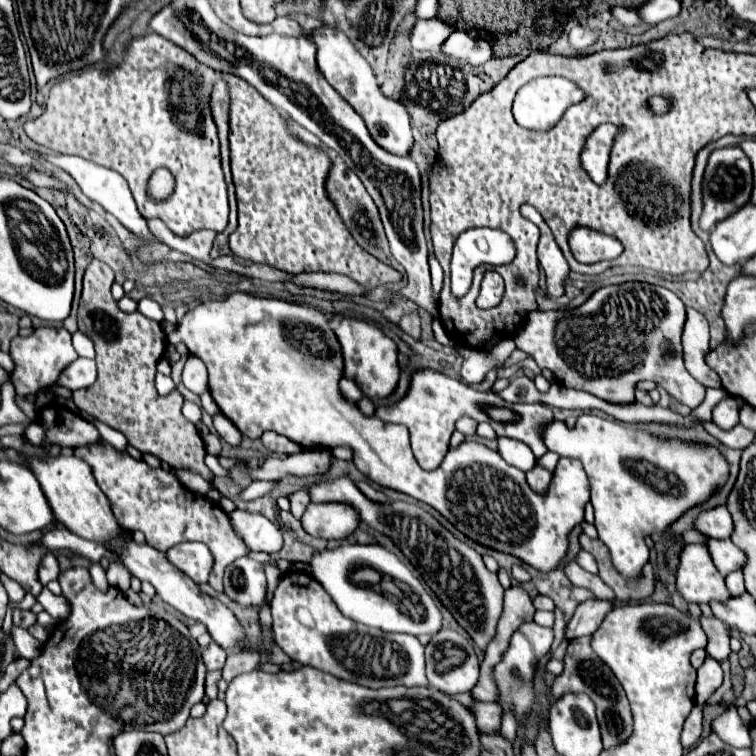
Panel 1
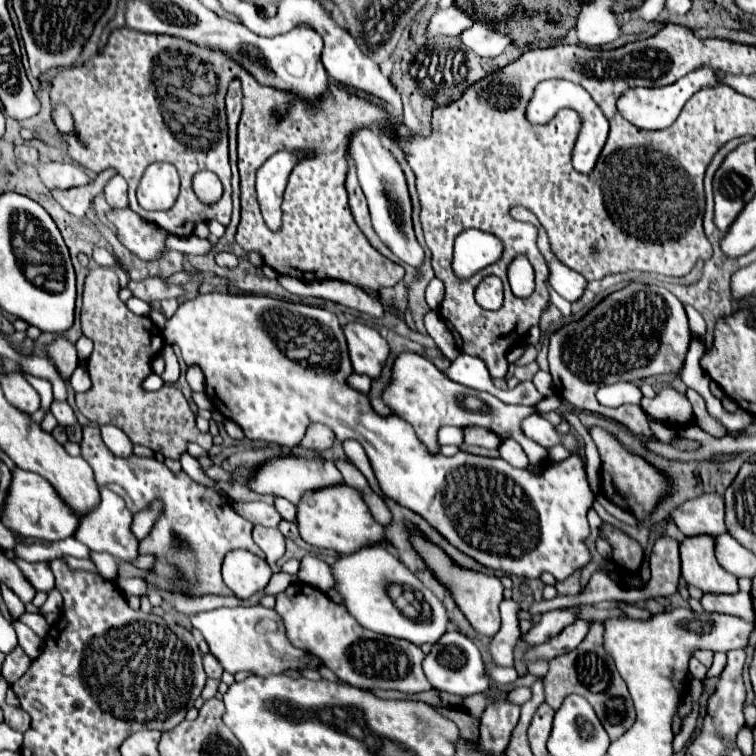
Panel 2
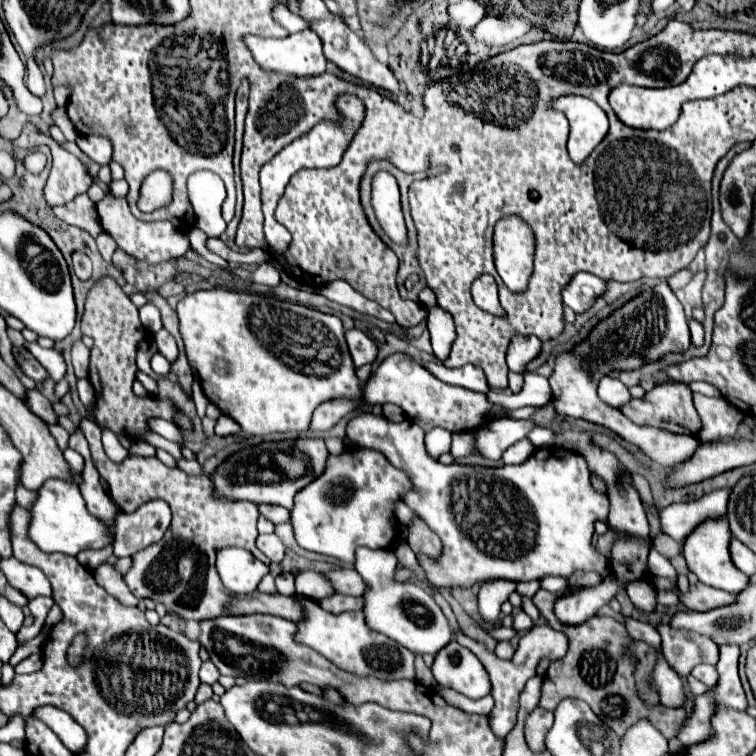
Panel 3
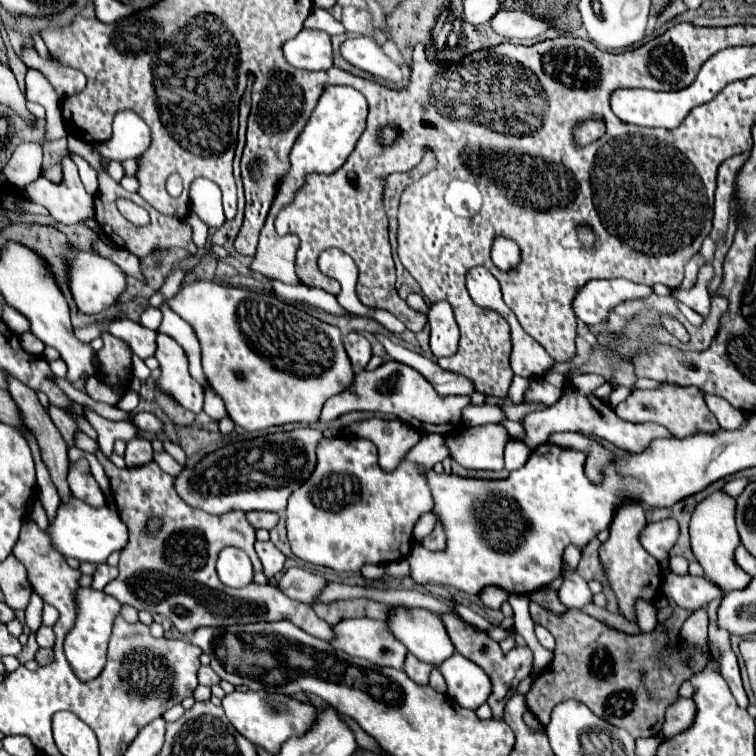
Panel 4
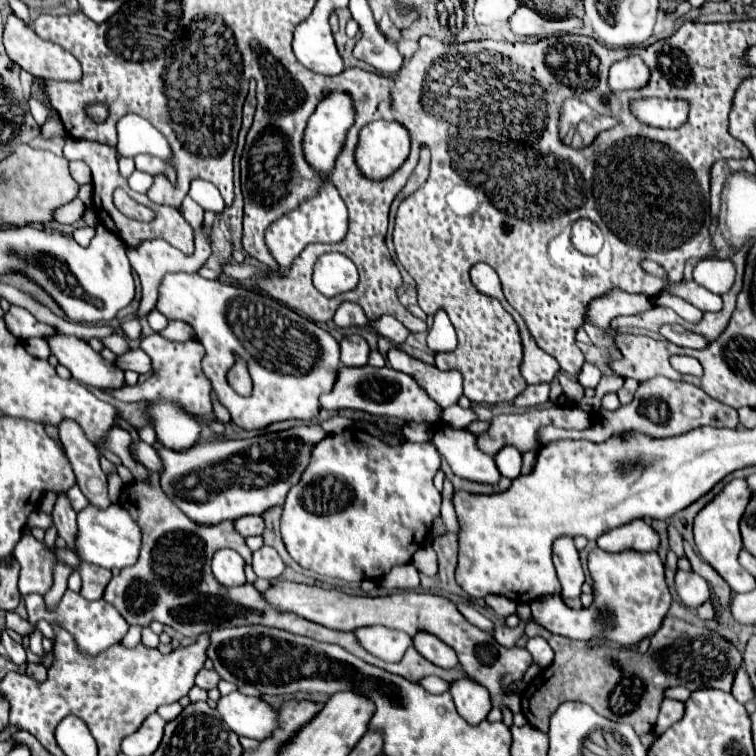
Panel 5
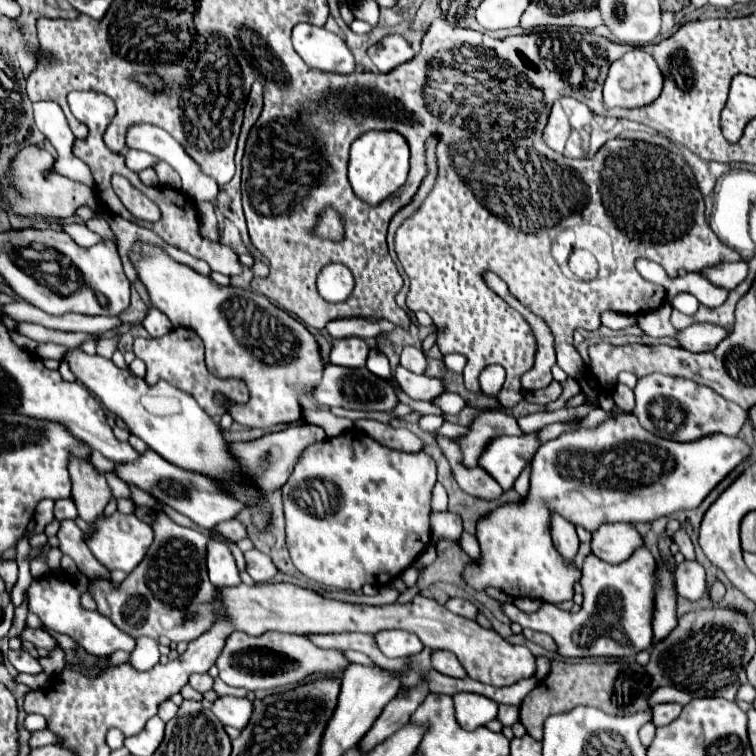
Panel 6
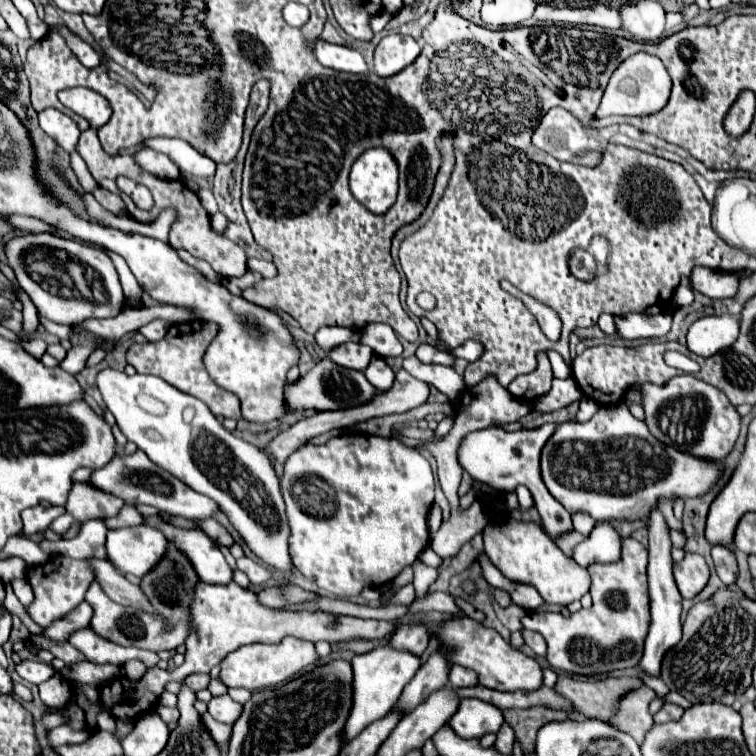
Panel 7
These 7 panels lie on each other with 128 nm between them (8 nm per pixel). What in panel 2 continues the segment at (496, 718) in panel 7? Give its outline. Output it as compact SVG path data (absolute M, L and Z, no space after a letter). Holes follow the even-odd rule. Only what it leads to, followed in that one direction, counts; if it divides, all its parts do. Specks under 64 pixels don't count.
M448 630L432 646L430 654L424 658L424 674L436 690L444 690L444 692L458 694L458 696L470 696L470 694L476 694L476 692L482 692L484 688L488 688L480 650L468 636L464 636L456 630Z

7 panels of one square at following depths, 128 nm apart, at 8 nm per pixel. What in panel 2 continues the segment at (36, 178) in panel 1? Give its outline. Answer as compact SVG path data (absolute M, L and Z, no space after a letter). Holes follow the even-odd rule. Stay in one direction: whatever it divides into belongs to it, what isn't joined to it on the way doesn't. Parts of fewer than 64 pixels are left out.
M108 169L97 176L94 184L78 186L78 188L66 188L66 190L58 190L56 188L56 190L52 190L52 196L70 214L86 216L86 210L88 210L88 206L91 206L92 200L97 194L103 192L106 182L115 174L117 174L115 170Z

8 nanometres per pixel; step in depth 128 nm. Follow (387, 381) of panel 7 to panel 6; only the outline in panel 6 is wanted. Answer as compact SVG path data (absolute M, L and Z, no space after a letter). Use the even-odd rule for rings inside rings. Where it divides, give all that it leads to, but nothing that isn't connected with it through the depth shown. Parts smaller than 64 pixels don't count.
M370 350L366 368L368 368L372 374L380 376L380 378L392 380L392 372L390 372L390 366L388 366L388 358L386 358L380 350Z

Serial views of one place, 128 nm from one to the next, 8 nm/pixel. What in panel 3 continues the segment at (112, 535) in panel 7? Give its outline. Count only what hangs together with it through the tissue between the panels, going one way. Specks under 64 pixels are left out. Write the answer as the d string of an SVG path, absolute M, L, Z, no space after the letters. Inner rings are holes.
M66 448L64 452L66 452L66 460L68 460L68 464L72 466L72 470L74 470L74 472L80 472L80 470L84 468L84 458L82 458L76 450L72 450L72 448ZM46 480L38 490L38 496L30 508L28 536L44 552L64 552L70 556L76 556L86 548L104 548L110 542L106 526L88 514L78 486L64 480Z

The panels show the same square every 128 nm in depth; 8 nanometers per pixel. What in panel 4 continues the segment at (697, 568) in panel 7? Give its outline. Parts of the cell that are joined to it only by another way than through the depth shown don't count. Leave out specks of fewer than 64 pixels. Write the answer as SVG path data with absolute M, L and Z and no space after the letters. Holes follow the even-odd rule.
M672 572L664 574L662 594L668 596L668 598L672 598L680 608L688 608L688 610L704 608L712 600L724 596L724 592L720 588L716 588L706 578L694 578L690 574L676 576Z

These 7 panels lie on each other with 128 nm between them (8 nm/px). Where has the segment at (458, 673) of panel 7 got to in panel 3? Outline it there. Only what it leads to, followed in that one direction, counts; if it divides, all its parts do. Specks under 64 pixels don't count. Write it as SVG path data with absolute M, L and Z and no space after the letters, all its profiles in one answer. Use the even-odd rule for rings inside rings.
M358 548L354 570L362 576L362 580L368 586L362 594L362 600L364 600L362 612L364 612L364 618L366 618L366 624L368 624L370 630L386 634L388 638L392 638L398 644L406 646L414 654L426 654L426 652L436 654L440 648L444 648L444 644L448 644L452 640L452 630L448 626L448 620L442 614L440 606L434 602L434 598L426 590L422 590L420 586L416 586L412 582L400 582L400 580L394 578L394 574L396 574L396 556L390 548L388 550ZM406 600L426 606L426 616L424 616L424 620L420 620L422 624L418 624L418 620L412 620L404 612L402 604Z

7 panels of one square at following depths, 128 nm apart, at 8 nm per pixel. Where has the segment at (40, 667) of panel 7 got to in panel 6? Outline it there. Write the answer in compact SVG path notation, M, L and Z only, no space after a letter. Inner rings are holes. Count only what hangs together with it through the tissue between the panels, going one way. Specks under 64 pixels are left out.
M10 650L10 662L18 672L28 672L28 674L42 672L38 660L32 654L24 652L24 650Z

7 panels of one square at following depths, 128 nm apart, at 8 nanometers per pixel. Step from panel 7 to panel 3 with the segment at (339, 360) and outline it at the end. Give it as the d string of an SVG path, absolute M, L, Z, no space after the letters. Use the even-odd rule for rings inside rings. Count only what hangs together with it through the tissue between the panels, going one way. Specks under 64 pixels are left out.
M352 328L346 332L346 340L348 340L348 348L354 360L354 366L360 368L364 364L372 364L378 356L378 346L374 342L372 336L368 336L366 332Z

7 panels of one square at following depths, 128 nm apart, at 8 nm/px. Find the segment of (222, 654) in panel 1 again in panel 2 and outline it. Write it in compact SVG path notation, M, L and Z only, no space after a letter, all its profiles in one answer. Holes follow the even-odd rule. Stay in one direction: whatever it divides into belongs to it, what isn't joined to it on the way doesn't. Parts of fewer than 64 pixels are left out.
M204 654L204 670L206 670L206 674L210 676L210 678L220 678L222 676L222 666L220 666L220 662L218 662L218 658L214 656L214 654Z

